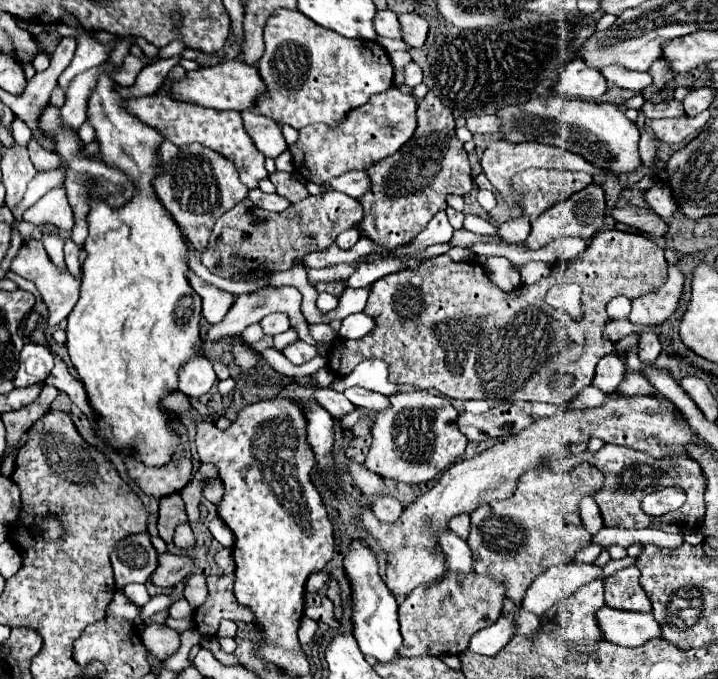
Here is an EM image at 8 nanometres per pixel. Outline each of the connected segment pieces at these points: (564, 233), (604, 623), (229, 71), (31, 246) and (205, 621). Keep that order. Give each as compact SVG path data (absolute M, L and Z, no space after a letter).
M592 183L592 185L588 185L588 189L582 189L580 193L574 193L572 197L568 197L568 201L562 201L562 203L550 207L548 211L544 211L540 217L536 217L532 221L532 231L526 239L526 245L530 249L540 249L540 247L548 245L550 241L554 241L558 237L584 237L584 239L590 239L598 231L602 231L604 213L606 213L604 189L602 189L600 183Z
M604 605L600 613L596 613L596 619L604 639L614 645L638 647L648 639L660 637L660 625L652 613L632 613Z
M232 59L232 61L218 63L214 67L190 71L182 81L172 85L172 93L182 101L198 103L200 107L244 111L256 107L256 99L260 99L260 93L264 93L264 81L254 65L248 65L242 59Z
M28 241L20 247L18 255L12 259L10 263L10 269L14 273L18 273L20 277L36 283L38 291L42 293L44 297L44 303L48 307L48 323L54 327L58 325L60 321L64 321L68 317L68 313L72 311L72 307L76 305L78 301L78 279L74 279L68 271L60 271L52 265L52 261L48 259L46 251L44 251L44 245L38 243L38 241Z
M210 575L208 577L208 599L194 611L194 627L204 637L218 633L222 619L252 623L254 617L248 609L240 607L232 593L234 575Z

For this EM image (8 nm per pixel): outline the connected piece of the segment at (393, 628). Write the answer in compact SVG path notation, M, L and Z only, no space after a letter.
M352 541L348 555L344 557L344 569L352 581L352 601L354 601L354 639L364 655L376 657L380 663L390 663L398 659L398 649L402 649L402 635L398 625L398 603L388 593L386 585L378 575L378 563L370 547L360 541Z

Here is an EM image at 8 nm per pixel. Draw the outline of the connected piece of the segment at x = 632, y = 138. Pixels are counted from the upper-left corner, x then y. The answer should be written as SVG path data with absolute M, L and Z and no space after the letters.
M554 95L548 99L530 99L524 105L510 105L498 111L502 117L502 135L512 143L536 141L550 143L582 155L588 163L614 175L634 173L642 163L638 155L638 127L626 119L624 111L614 103L594 103Z

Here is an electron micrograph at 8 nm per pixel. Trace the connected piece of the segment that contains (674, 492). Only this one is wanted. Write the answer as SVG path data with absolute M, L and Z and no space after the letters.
M664 487L664 489L658 489L658 491L654 491L654 493L644 497L642 509L648 515L664 515L668 511L680 509L684 505L684 501L686 501L686 497L684 497L682 489Z

